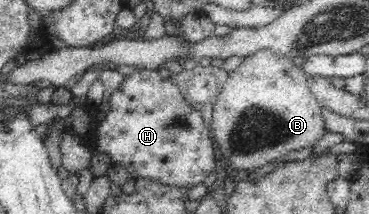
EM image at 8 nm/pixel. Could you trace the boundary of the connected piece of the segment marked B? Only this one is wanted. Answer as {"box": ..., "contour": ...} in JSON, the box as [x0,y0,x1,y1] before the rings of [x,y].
{"box":[211,49,328,172],"contour":[[[271,49],[251,53],[229,74],[212,109],[211,134],[214,134],[219,158],[237,171],[250,172],[255,167],[263,167],[287,155],[290,151],[299,151],[309,145],[315,145],[328,132],[321,109],[317,98],[307,85],[307,75],[302,68],[293,64],[291,57],[274,53]]]}

